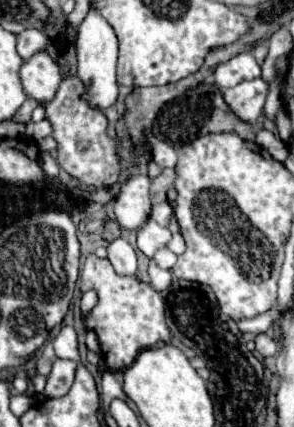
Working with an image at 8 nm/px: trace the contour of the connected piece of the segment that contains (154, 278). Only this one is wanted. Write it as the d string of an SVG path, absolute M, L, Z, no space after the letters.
M153 261L149 265L149 283L155 291L165 291L169 285L171 285L171 271L165 271L165 269L159 269Z

